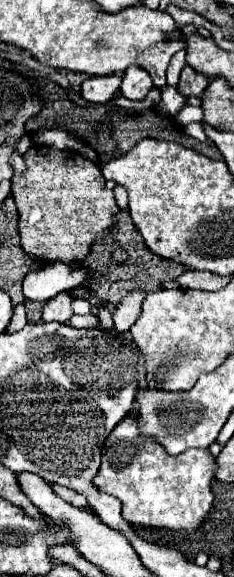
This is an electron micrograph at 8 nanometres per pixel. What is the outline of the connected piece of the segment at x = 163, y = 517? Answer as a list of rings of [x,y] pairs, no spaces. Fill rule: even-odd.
[[[125,417],[103,445],[101,467],[93,483],[123,503],[123,517],[129,523],[189,533],[201,525],[213,505],[213,477],[215,457],[207,449],[187,449],[171,457],[161,445],[137,431],[135,417]]]

